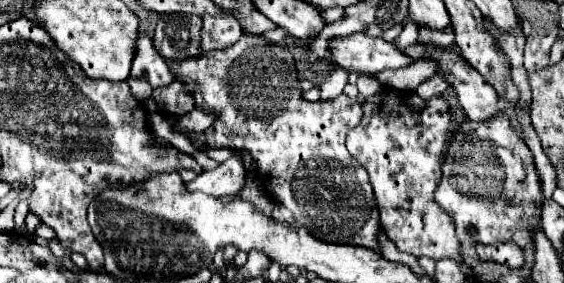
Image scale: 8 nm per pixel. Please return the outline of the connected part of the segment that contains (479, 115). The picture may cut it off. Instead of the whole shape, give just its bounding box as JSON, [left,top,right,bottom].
[423,53,501,121]

